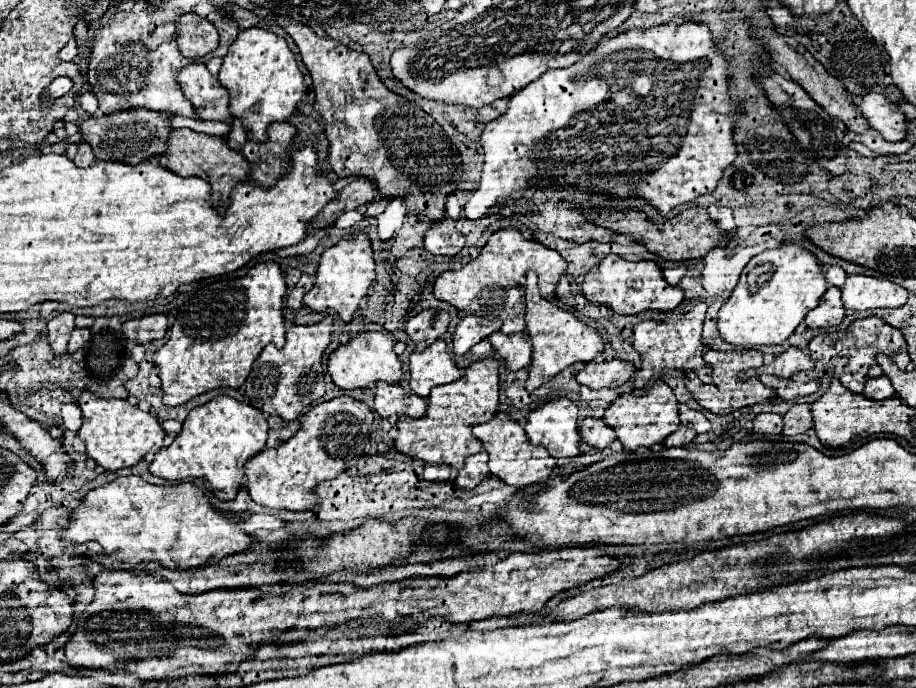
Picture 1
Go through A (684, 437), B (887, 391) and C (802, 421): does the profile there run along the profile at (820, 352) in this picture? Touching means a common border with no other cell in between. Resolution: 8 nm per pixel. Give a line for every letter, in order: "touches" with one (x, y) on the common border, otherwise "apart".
A: apart
B: touches (868, 380)
C: apart

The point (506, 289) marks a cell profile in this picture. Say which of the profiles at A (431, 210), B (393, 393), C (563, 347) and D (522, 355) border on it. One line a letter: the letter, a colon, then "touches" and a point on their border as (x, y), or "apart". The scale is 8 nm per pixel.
A: apart
B: apart
C: touches (524, 293)
D: touches (512, 332)

